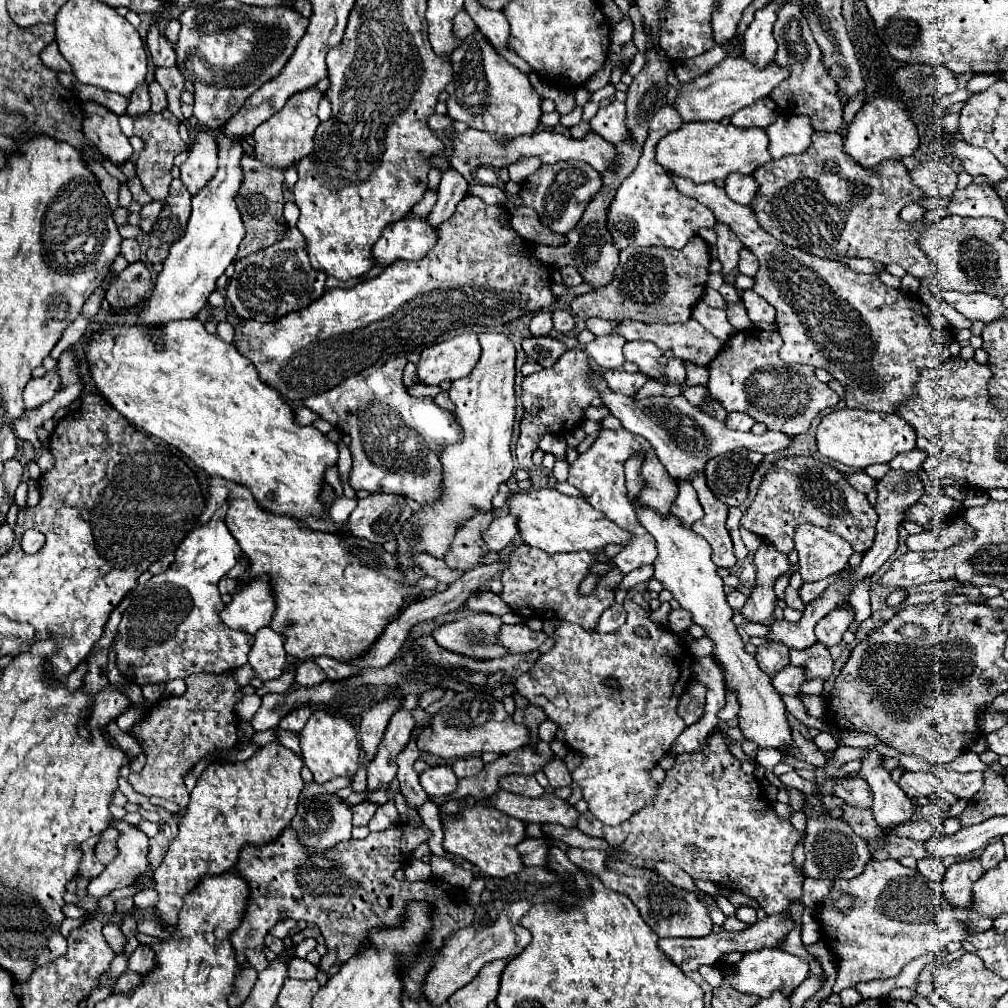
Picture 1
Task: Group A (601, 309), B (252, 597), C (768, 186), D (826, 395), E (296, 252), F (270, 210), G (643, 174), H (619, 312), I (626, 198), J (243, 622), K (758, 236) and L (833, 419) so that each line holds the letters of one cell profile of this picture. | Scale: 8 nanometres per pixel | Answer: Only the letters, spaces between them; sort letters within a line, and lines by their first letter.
A H
B J
C
D
E
F
G I
K
L

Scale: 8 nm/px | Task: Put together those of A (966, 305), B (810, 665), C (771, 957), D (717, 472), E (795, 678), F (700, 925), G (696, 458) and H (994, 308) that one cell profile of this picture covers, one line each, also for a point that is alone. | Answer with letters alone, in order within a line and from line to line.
A H
B
C
D
E
F
G

